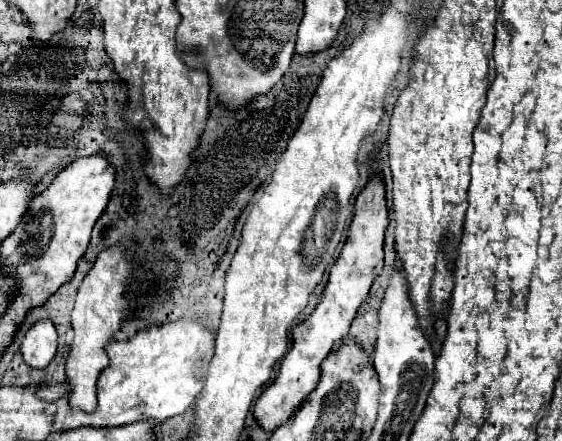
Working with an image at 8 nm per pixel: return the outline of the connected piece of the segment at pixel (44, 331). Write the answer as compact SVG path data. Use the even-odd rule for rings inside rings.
M48 319L34 323L22 341L22 357L34 369L44 369L54 359L56 349L58 333Z

